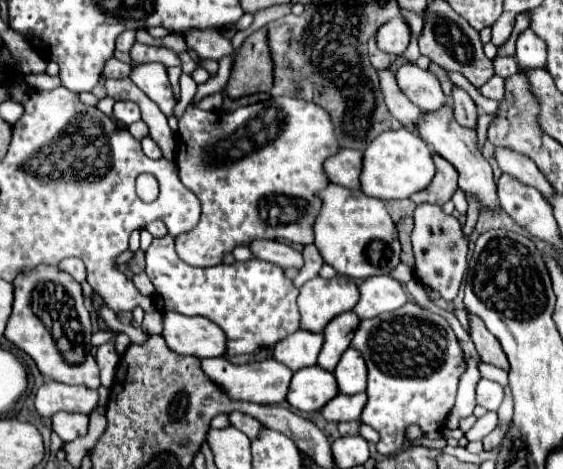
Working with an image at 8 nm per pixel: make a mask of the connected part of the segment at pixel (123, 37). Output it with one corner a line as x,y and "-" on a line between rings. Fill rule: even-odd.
123,31
123,33
117,37
117,51
129,53
129,49
131,49
133,43
135,43
135,31

